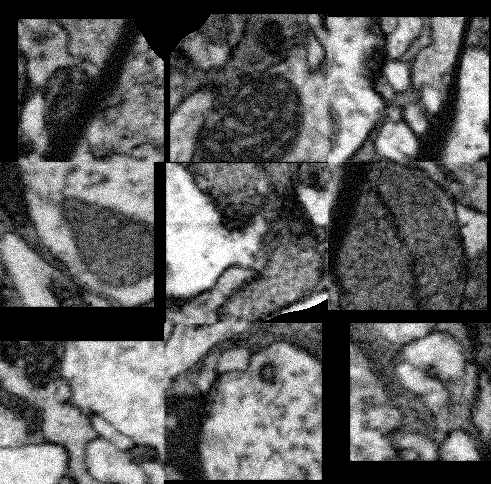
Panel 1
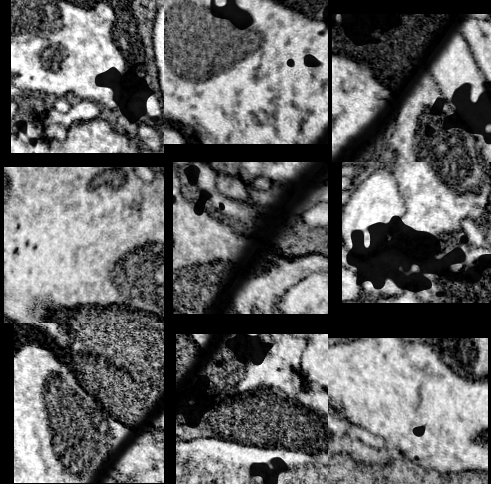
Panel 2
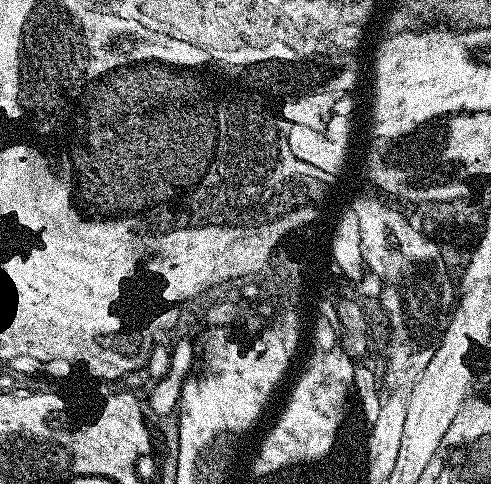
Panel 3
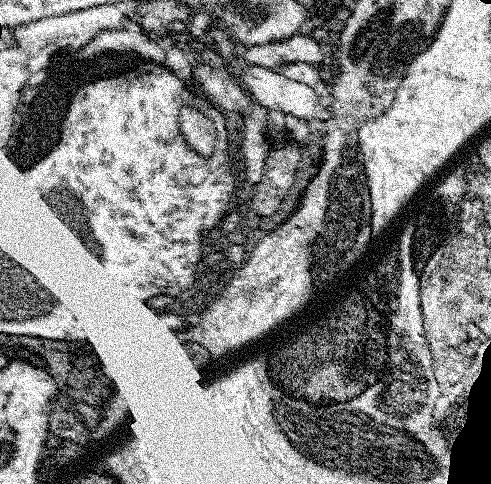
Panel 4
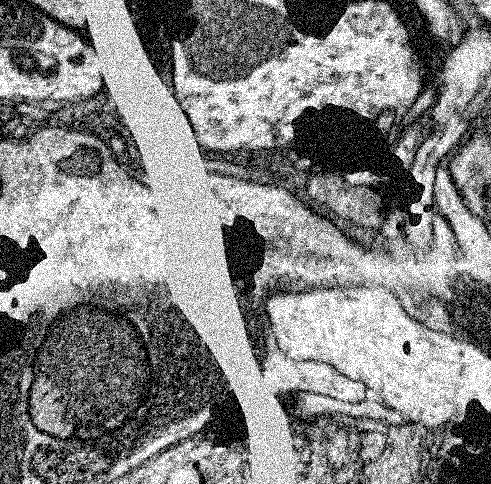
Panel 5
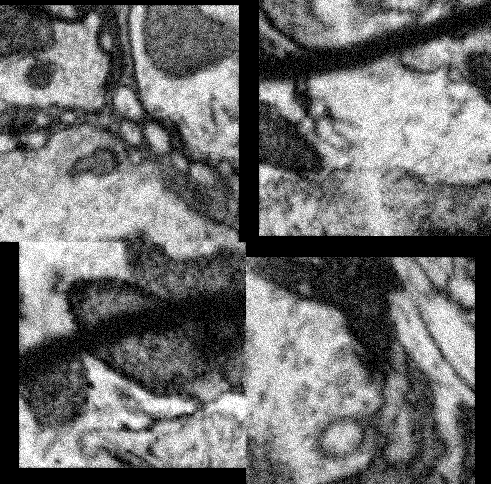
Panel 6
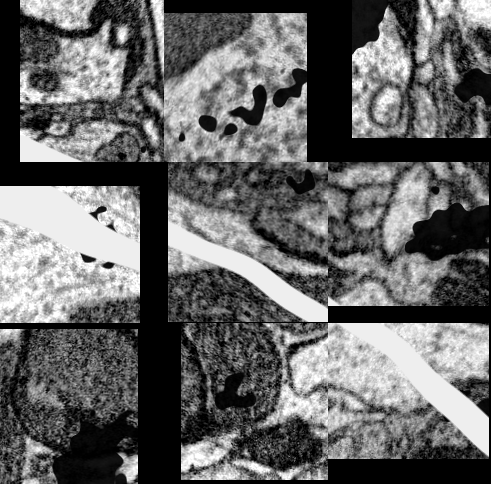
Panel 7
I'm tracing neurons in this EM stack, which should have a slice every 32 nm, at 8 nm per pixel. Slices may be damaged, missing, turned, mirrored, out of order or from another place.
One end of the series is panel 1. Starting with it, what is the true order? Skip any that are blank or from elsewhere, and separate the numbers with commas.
1, 2, 6, 3, 7, 4, 5

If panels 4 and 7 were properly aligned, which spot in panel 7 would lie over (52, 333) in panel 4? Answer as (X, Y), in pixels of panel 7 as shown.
(162, 64)

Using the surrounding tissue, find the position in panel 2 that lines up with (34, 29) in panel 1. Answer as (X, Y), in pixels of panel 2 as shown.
(373, 454)

